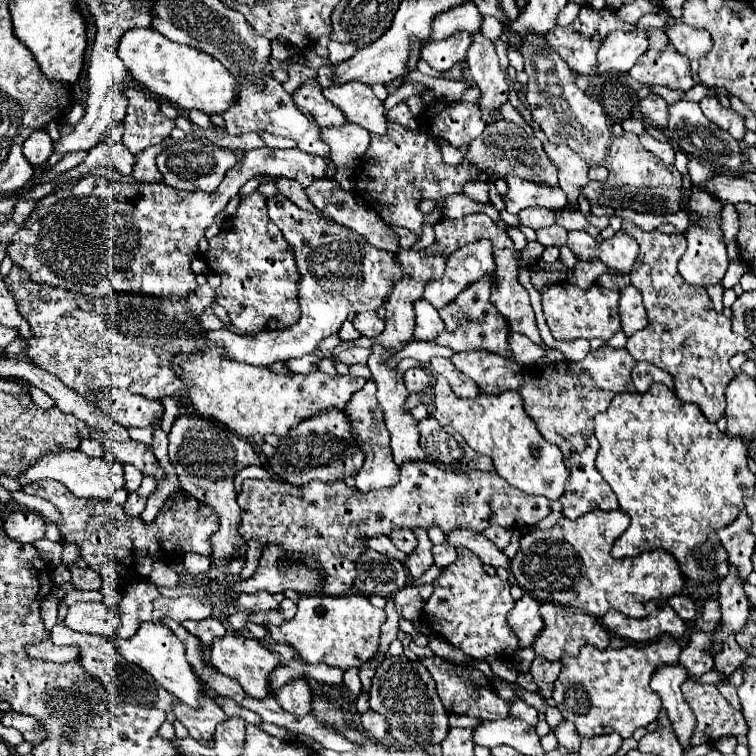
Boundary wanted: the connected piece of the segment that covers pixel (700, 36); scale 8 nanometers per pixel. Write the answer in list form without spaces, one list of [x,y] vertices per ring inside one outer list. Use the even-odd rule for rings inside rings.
[[[675,21],[675,25],[667,25],[665,33],[667,33],[669,41],[675,45],[675,49],[679,53],[687,55],[689,59],[703,57],[713,45],[713,41],[711,41],[707,31],[691,27],[691,25],[685,25],[683,21]]]

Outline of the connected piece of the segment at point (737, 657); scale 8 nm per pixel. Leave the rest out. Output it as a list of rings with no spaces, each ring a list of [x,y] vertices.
[[[731,635],[725,643],[723,649],[719,653],[719,657],[715,657],[715,671],[721,673],[723,677],[729,677],[731,673],[735,673],[737,669],[743,667],[745,659],[747,659],[747,651],[743,647],[739,647],[739,643],[735,641],[735,635]]]

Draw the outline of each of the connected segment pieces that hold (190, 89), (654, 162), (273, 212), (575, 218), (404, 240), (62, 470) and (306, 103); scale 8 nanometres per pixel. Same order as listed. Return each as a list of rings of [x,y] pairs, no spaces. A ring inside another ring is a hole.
[[[129,29],[123,33],[119,39],[119,57],[137,83],[183,109],[201,109],[209,115],[221,115],[239,99],[235,77],[231,77],[215,57],[191,49],[189,45],[169,41],[153,29]]]
[[[623,133],[611,143],[611,149],[605,157],[605,167],[609,169],[609,179],[605,183],[589,181],[587,187],[583,187],[583,193],[591,203],[601,203],[613,209],[627,207],[639,213],[653,213],[653,215],[665,215],[681,209],[681,175],[675,167],[663,165],[653,153],[649,153],[639,141],[635,133]]]
[[[283,195],[271,197],[267,201],[267,209],[271,221],[283,231],[287,243],[295,249],[297,255],[297,265],[301,273],[299,299],[303,299],[299,323],[281,333],[263,331],[255,337],[237,335],[227,329],[207,331],[201,335],[207,337],[207,341],[227,347],[227,355],[231,359],[261,367],[269,367],[275,361],[311,353],[325,337],[337,333],[345,319],[361,311],[379,309],[387,301],[393,283],[403,273],[403,267],[391,253],[367,245],[367,241],[363,241],[359,233],[351,233],[351,229],[345,229],[343,225],[333,225],[331,221],[315,213],[299,209]]]
[[[559,211],[557,213],[557,223],[561,227],[565,227],[567,231],[585,231],[589,233],[591,237],[597,237],[599,235],[599,229],[589,225],[585,215],[581,211]]]
[[[391,227],[391,229],[399,235],[401,247],[413,247],[413,245],[417,245],[419,239],[421,239],[417,233],[411,233],[409,229],[403,229],[403,227]]]
[[[77,449],[77,451],[61,451],[61,453],[43,455],[43,457],[39,457],[39,461],[35,461],[35,465],[31,465],[31,469],[27,469],[25,473],[21,473],[21,475],[17,477],[17,481],[19,481],[21,487],[31,485],[31,483],[37,483],[37,481],[43,481],[43,479],[59,481],[59,483],[63,483],[73,495],[83,497],[83,499],[93,499],[93,497],[109,499],[115,489],[121,489],[121,487],[125,485],[123,465],[121,465],[121,463],[109,465],[109,463],[107,463],[105,459],[101,459],[101,457],[87,457],[85,453],[79,453],[79,449]]]
[[[317,79],[299,87],[291,97],[293,97],[295,105],[299,105],[299,109],[311,113],[311,117],[315,117],[315,121],[319,121],[321,127],[335,127],[335,125],[345,123],[341,109],[335,109],[335,105],[331,105],[331,101],[327,101],[323,97],[323,89]]]

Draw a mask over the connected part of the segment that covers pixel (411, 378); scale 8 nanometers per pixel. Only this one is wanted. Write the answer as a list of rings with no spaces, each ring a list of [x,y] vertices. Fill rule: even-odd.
[[[407,369],[405,371],[405,385],[409,393],[423,393],[431,385],[431,377],[423,369]]]

